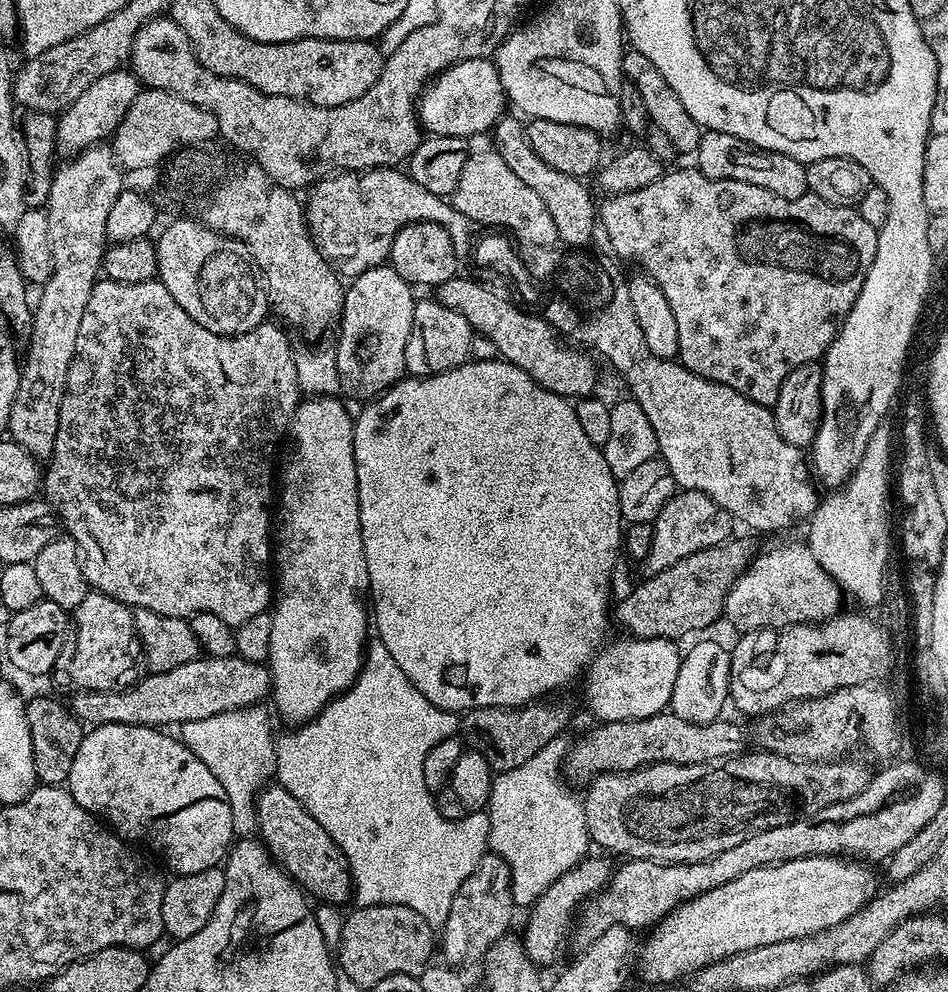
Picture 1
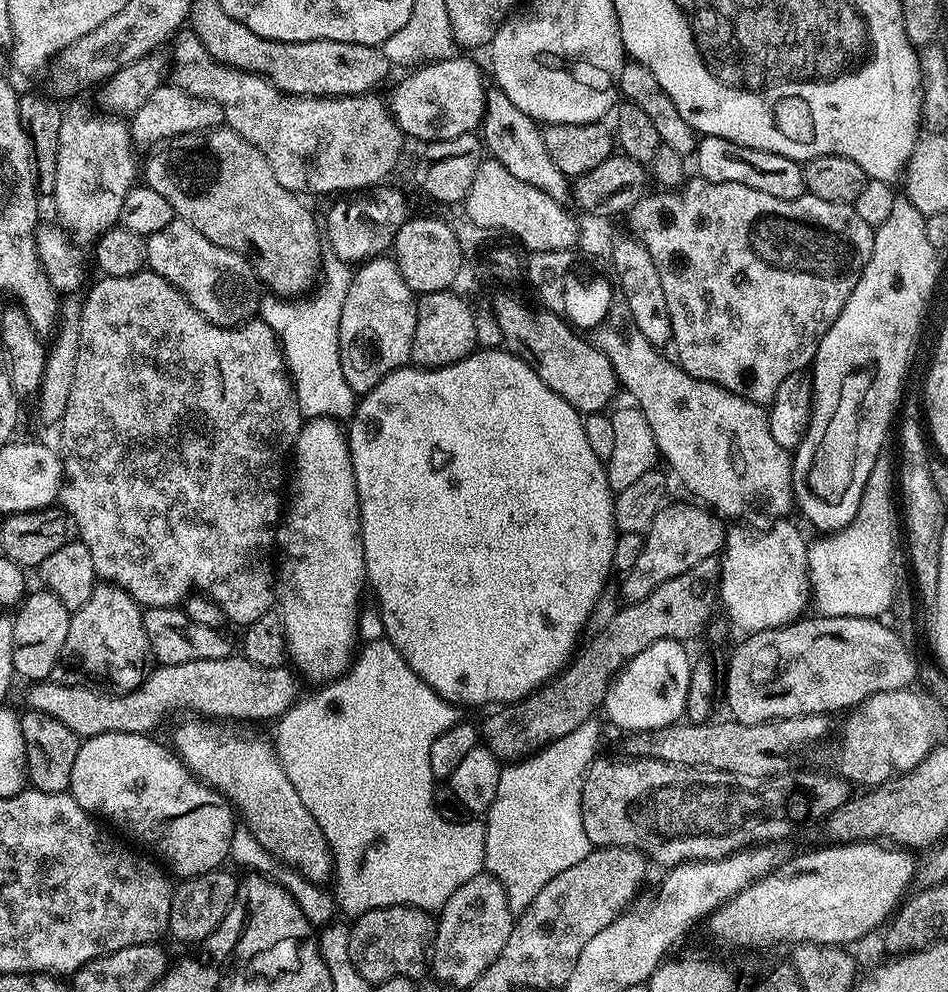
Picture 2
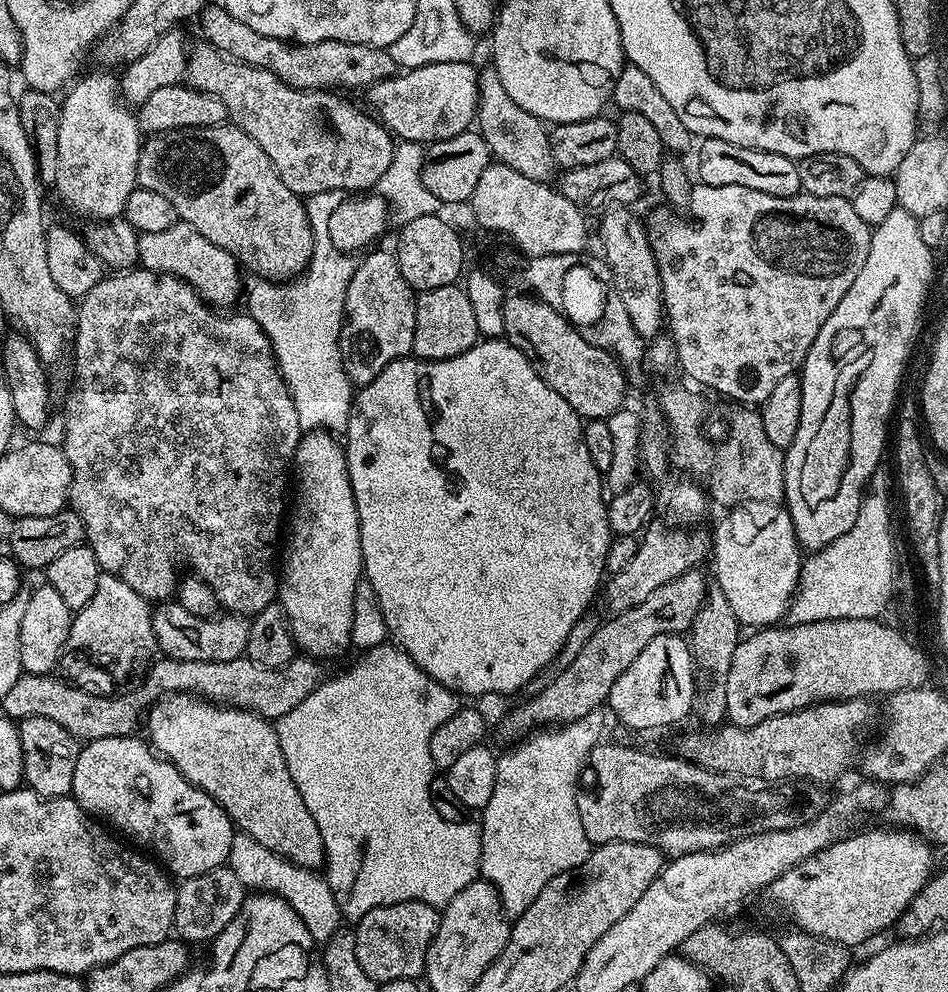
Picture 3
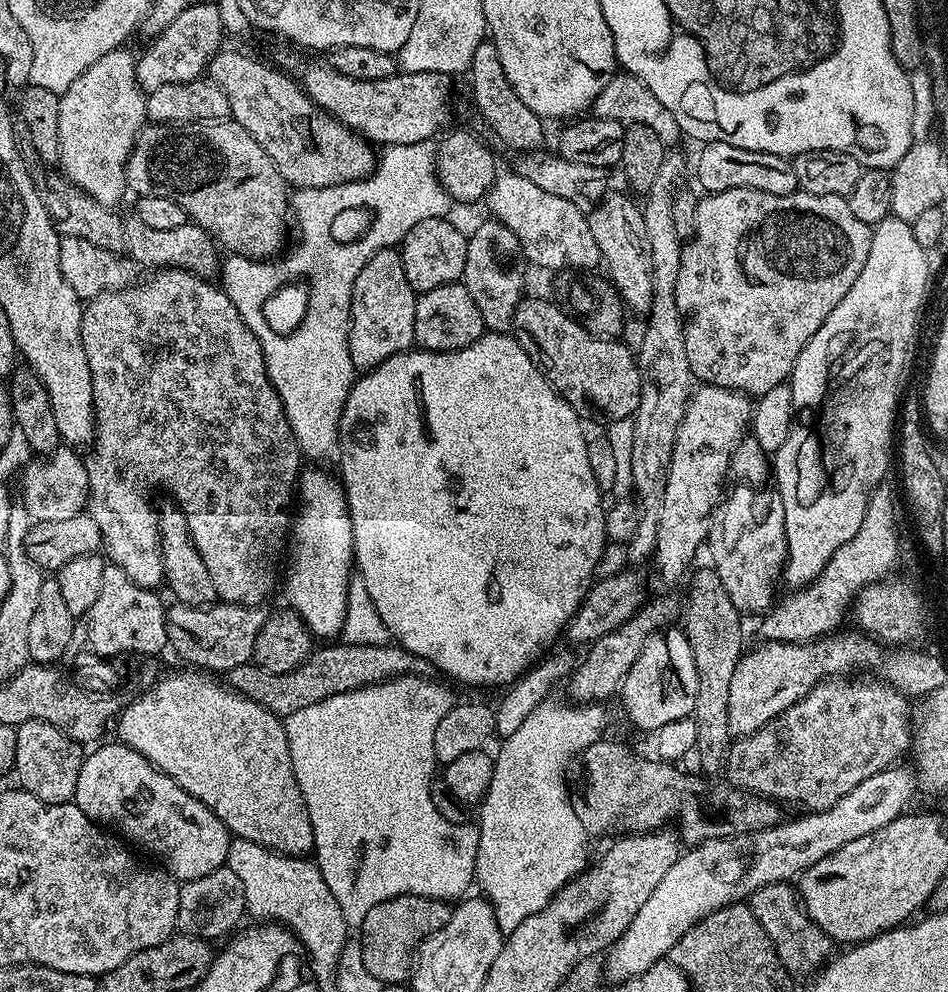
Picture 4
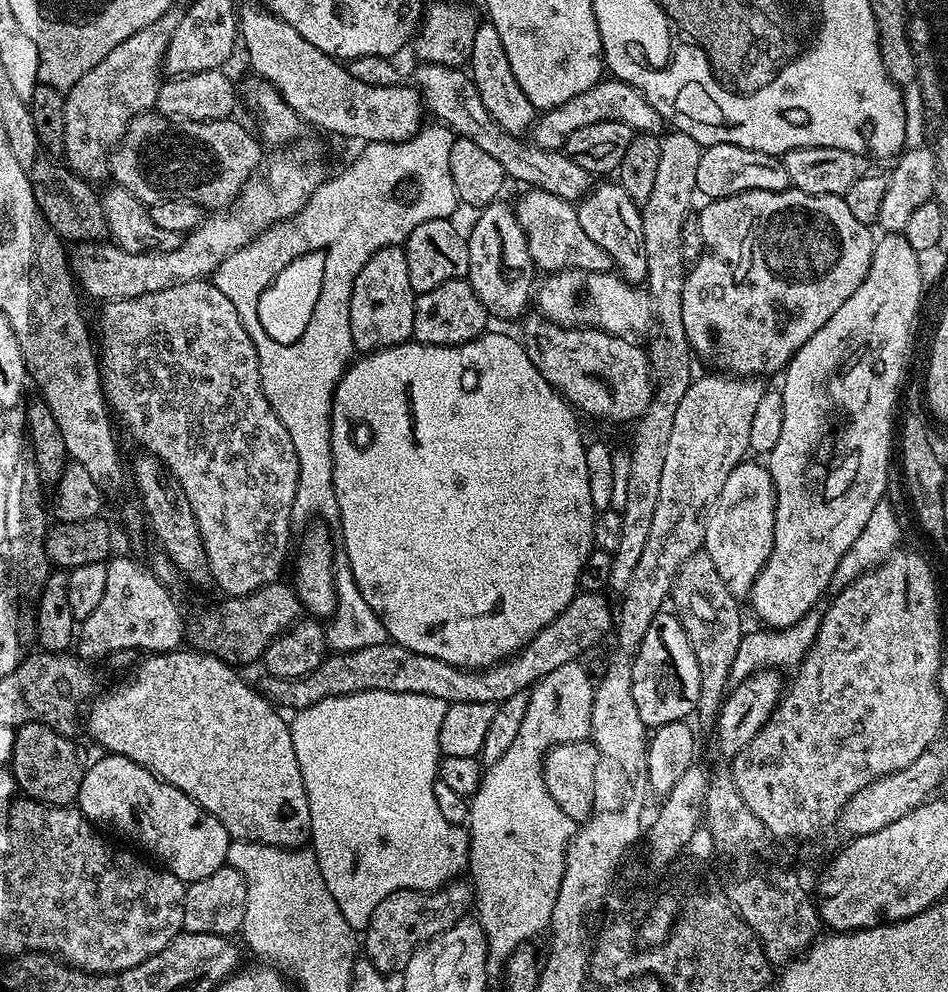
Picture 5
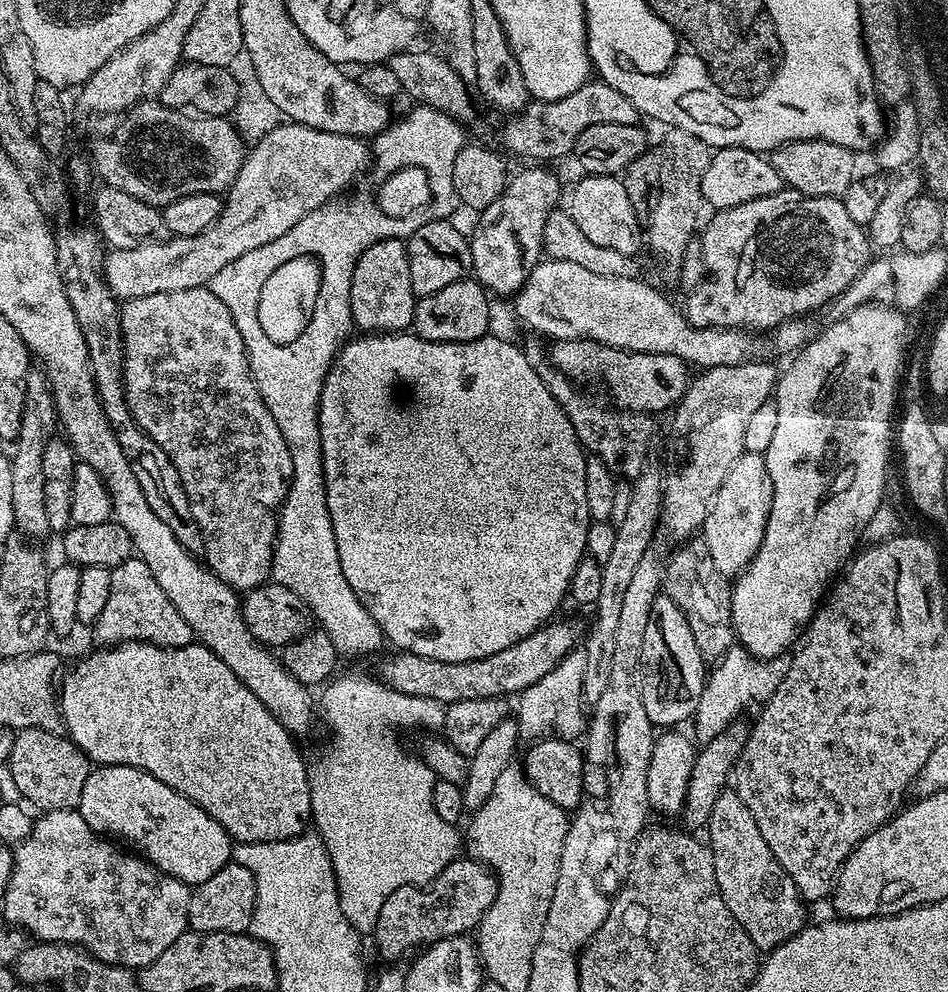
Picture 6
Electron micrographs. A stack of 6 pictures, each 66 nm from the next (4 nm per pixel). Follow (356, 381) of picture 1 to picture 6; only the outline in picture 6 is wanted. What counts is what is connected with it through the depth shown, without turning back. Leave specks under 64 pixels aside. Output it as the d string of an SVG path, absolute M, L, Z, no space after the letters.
M405 241L374 242L374 246L370 246L370 250L366 250L362 254L362 258L358 258L358 262L354 266L354 278L350 282L350 306L352 307L352 323L357 329L360 328L361 333L383 334L411 329L417 299L410 286L410 262Z

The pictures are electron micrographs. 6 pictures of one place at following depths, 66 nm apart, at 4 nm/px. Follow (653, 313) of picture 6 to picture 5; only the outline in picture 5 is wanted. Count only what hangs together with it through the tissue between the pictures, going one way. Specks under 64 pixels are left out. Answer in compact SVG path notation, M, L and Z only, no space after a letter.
M571 268L545 275L535 289L534 304L540 307L539 315L567 328L599 328L615 336L631 337L636 334L632 332L647 333L654 324L652 297L643 287L629 284L612 272L579 272Z

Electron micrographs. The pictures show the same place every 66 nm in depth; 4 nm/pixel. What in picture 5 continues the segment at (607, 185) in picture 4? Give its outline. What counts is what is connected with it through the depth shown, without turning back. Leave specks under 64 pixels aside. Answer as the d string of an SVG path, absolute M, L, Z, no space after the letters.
M417 63L412 72L411 83L420 93L429 113L432 112L439 123L452 129L459 139L469 140L486 154L491 154L502 166L509 181L521 180L529 189L541 188L543 192L554 194L563 200L579 202L592 191L593 177L578 162L555 148L540 148L535 142L527 142L519 136L510 134L490 118L490 110L482 106L482 94L474 86L471 75L463 67L451 68L442 64Z

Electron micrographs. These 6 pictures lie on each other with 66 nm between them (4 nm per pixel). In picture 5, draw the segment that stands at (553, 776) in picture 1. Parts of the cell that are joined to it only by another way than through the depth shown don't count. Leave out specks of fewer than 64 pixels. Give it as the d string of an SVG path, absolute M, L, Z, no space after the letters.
M579 661L558 666L532 686L528 695L526 713L518 735L505 754L487 765L480 780L479 790L469 805L468 874L474 891L474 904L480 925L487 936L489 975L503 973L512 953L524 942L541 934L551 925L554 903L565 872L568 847L577 829L574 822L550 796L543 778L546 753L562 743L587 739L592 732L593 694L595 685Z

